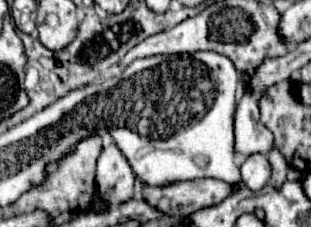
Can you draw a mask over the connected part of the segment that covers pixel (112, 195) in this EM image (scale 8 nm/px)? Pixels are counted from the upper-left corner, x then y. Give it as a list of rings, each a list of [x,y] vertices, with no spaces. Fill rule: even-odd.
[[[108,144],[96,164],[98,196],[108,204],[126,202],[132,196],[132,170],[116,144]]]

